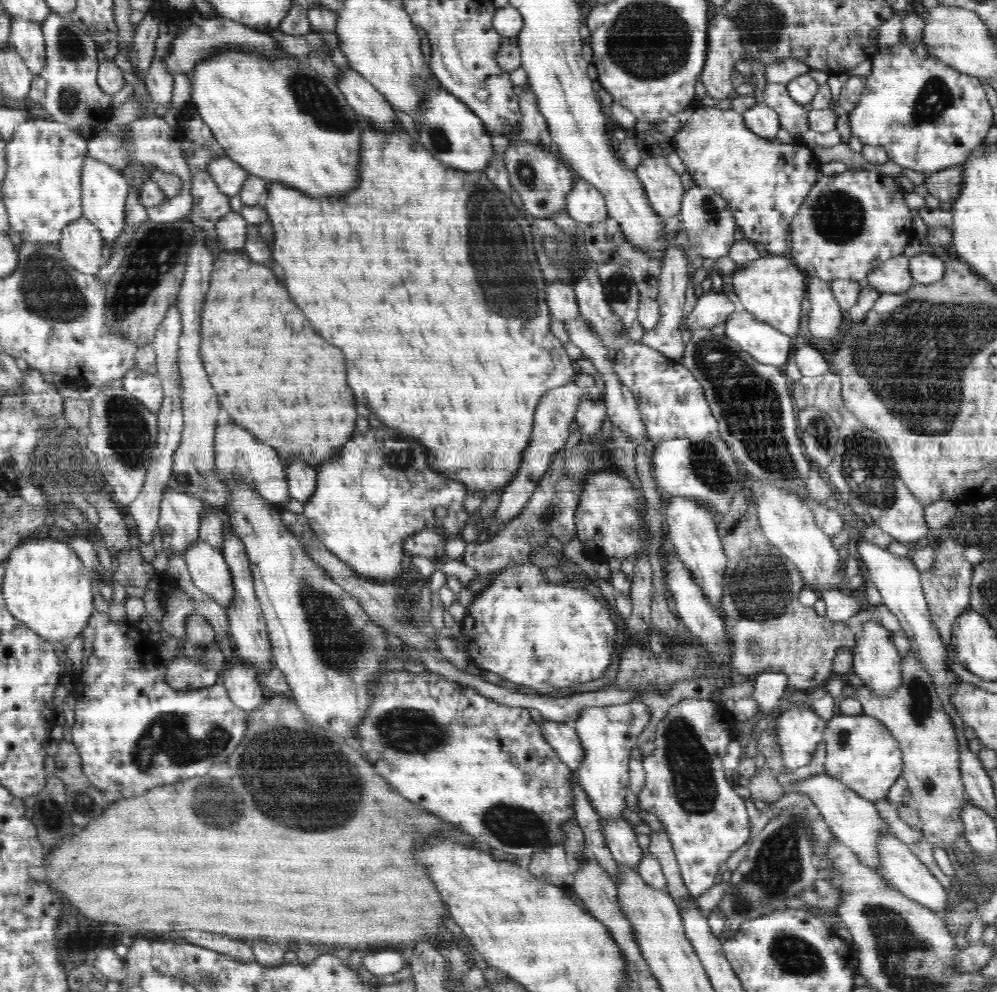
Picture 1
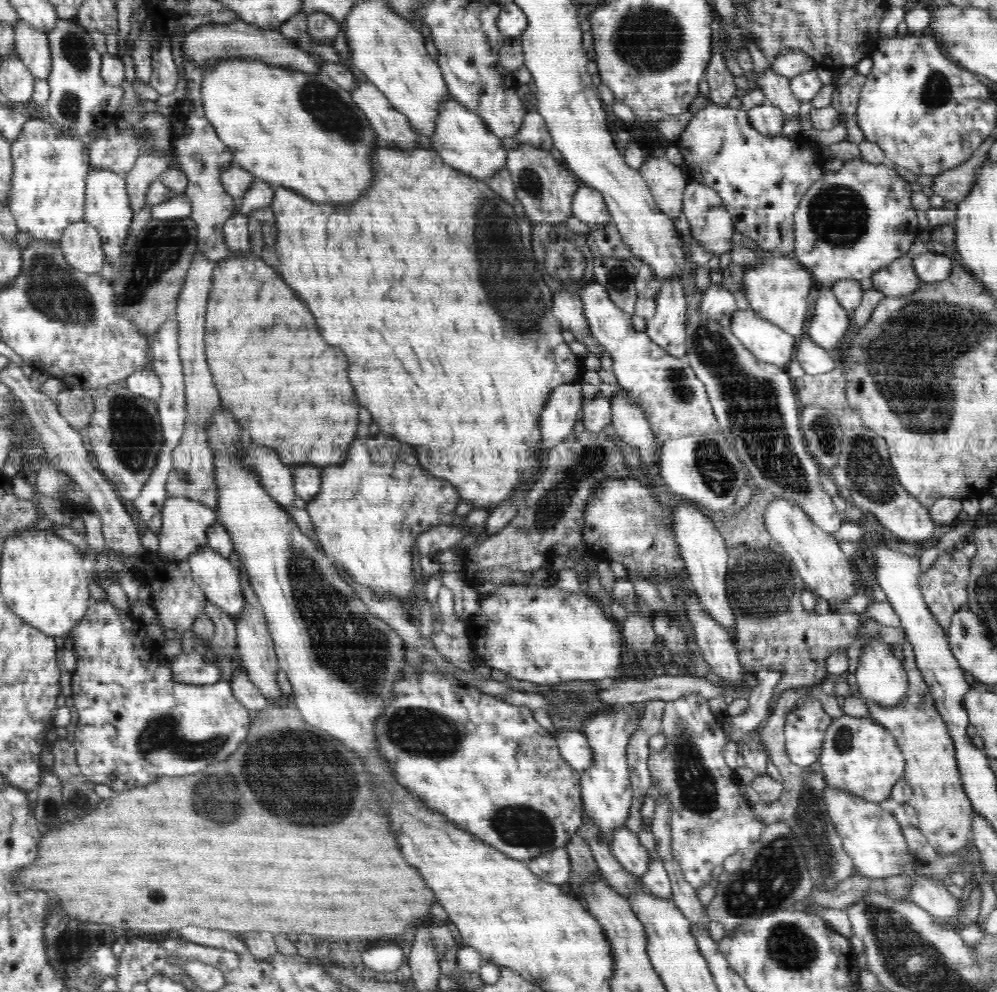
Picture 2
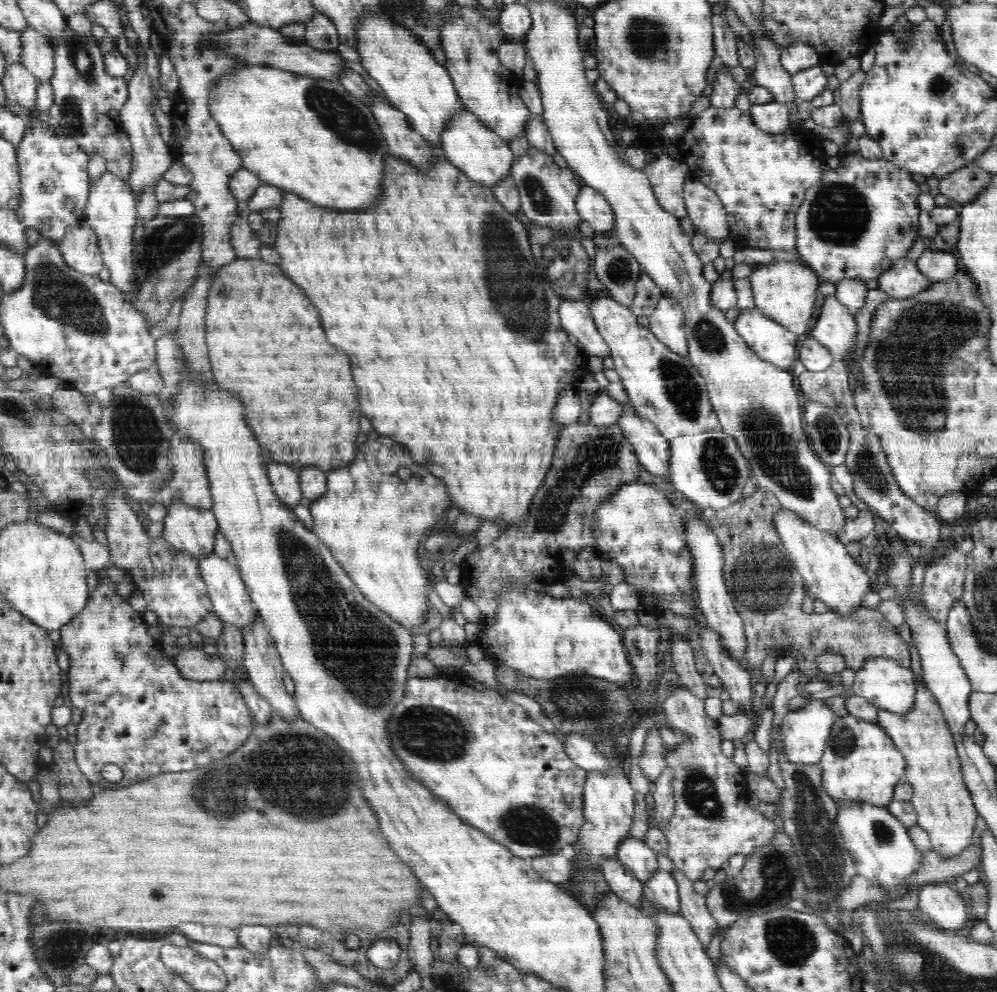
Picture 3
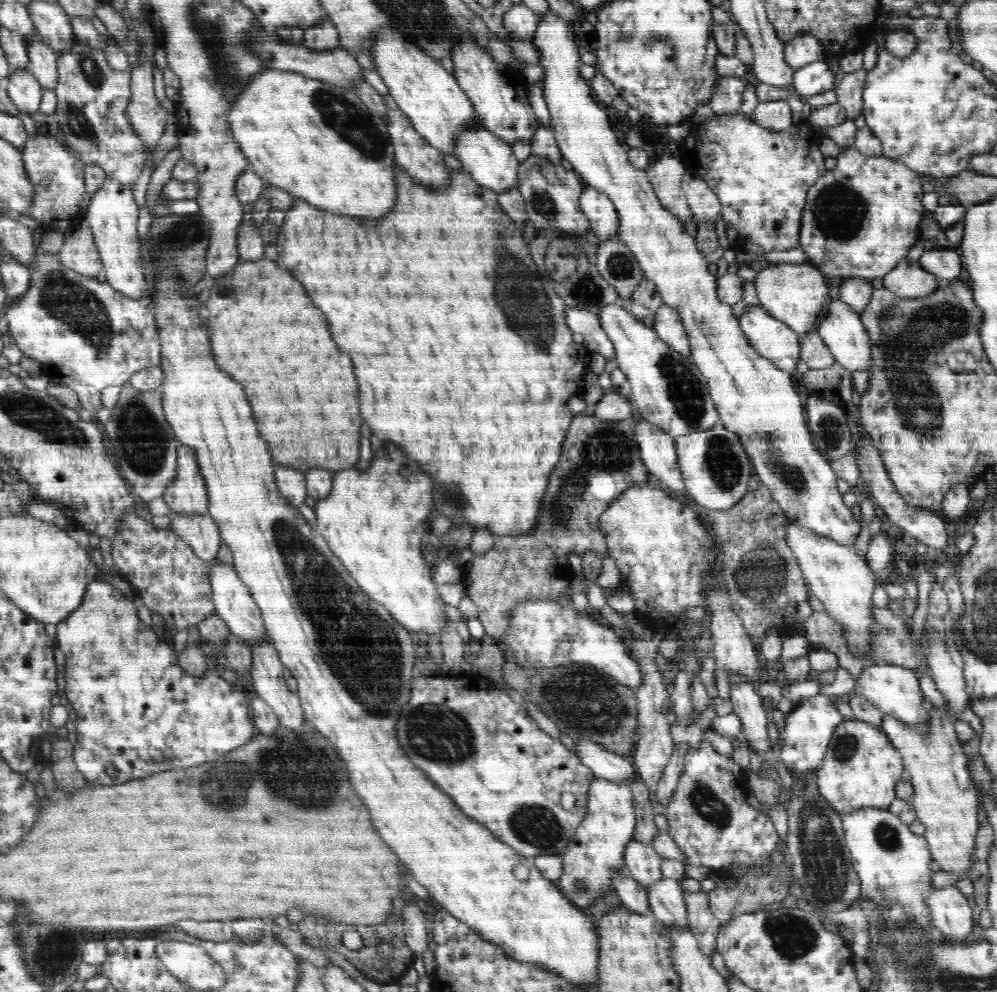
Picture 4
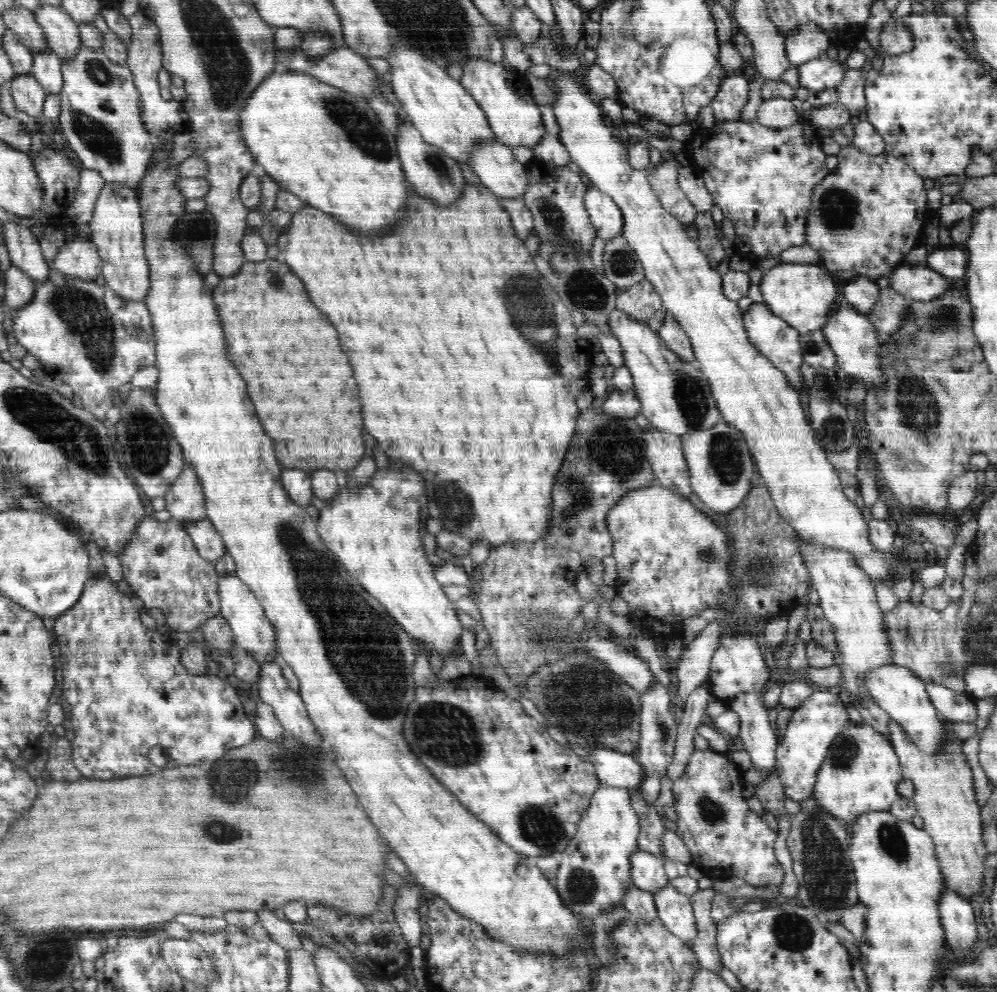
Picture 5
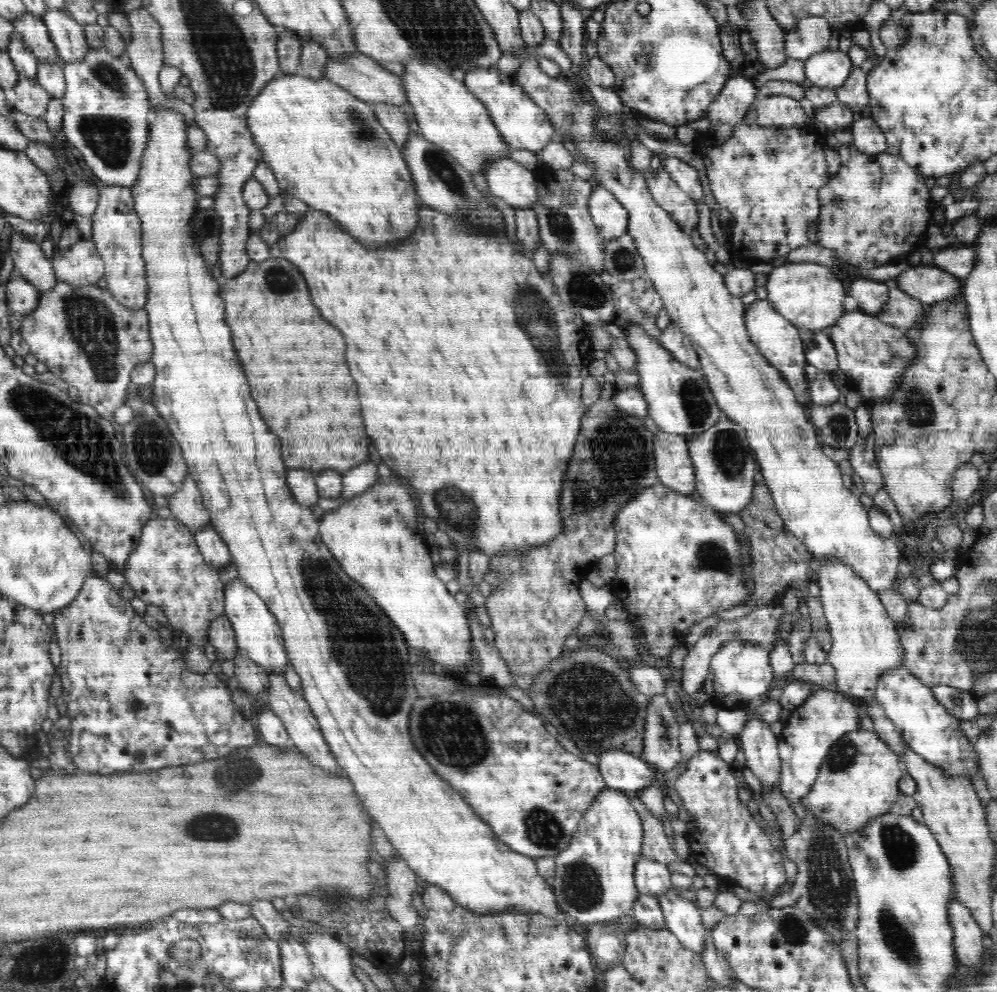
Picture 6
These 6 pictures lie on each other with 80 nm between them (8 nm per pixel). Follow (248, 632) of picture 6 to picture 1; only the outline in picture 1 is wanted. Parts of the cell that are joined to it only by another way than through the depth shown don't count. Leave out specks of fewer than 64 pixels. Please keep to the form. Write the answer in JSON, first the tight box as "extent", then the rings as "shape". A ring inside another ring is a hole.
{"extent":[183,540,234,608],"shape":[[[200,540],[183,552],[192,582],[223,608],[234,598],[232,575],[220,549]]]}

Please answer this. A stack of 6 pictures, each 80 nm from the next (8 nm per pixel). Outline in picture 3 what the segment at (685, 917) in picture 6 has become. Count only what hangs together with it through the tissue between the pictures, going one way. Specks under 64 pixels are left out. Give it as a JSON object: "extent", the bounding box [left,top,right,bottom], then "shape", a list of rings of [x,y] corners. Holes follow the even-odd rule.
{"extent":[643,867,680,914],"shape":[[[660,867],[647,881],[643,882],[643,898],[656,911],[679,914],[680,899],[676,879]]]}

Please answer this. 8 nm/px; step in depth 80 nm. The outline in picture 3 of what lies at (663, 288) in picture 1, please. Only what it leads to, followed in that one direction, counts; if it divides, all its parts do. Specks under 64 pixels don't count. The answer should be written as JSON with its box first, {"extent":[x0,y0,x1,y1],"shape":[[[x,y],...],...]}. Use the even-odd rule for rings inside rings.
{"extent":[649,295,688,356],"shape":[[[663,295],[649,316],[649,330],[658,341],[680,356],[688,354],[684,309],[678,299]]]}

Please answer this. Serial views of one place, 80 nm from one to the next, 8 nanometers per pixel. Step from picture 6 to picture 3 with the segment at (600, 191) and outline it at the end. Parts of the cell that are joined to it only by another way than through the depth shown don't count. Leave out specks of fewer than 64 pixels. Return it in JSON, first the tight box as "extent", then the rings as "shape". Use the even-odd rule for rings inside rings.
{"extent":[576,185,616,234],"shape":[[[583,185],[576,198],[576,211],[580,219],[598,234],[613,232],[616,218],[606,198],[594,188]]]}

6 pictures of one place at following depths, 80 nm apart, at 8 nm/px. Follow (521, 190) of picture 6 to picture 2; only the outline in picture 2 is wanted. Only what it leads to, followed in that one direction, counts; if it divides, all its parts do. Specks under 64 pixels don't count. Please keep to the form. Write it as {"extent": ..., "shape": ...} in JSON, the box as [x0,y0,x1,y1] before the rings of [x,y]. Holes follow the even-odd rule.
{"extent":[428,95,508,180],"shape":[[[448,95],[439,106],[438,116],[435,118],[435,129],[432,135],[428,136],[430,148],[437,152],[438,156],[453,169],[461,169],[463,173],[477,179],[488,180],[496,171],[505,168],[508,149],[504,148],[501,138],[496,136],[484,124],[484,121],[468,108],[462,106],[454,97]]]}

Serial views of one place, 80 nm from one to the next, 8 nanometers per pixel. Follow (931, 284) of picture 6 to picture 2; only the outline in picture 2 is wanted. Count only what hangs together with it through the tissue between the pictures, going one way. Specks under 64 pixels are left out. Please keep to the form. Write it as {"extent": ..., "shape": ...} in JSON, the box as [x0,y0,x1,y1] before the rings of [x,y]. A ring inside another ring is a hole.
{"extent":[871,256,923,297],"shape":[[[906,256],[878,270],[871,278],[873,288],[882,291],[886,297],[910,294],[923,284],[914,271],[913,260]]]}

